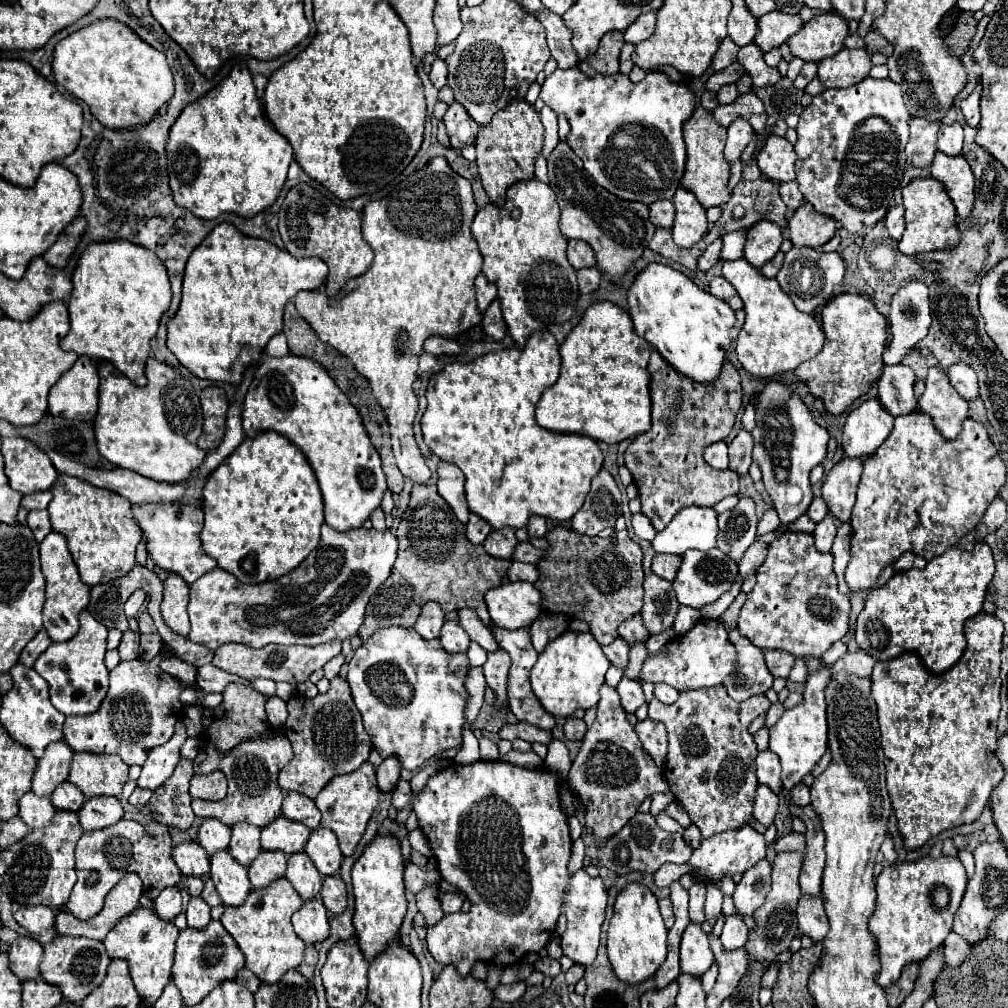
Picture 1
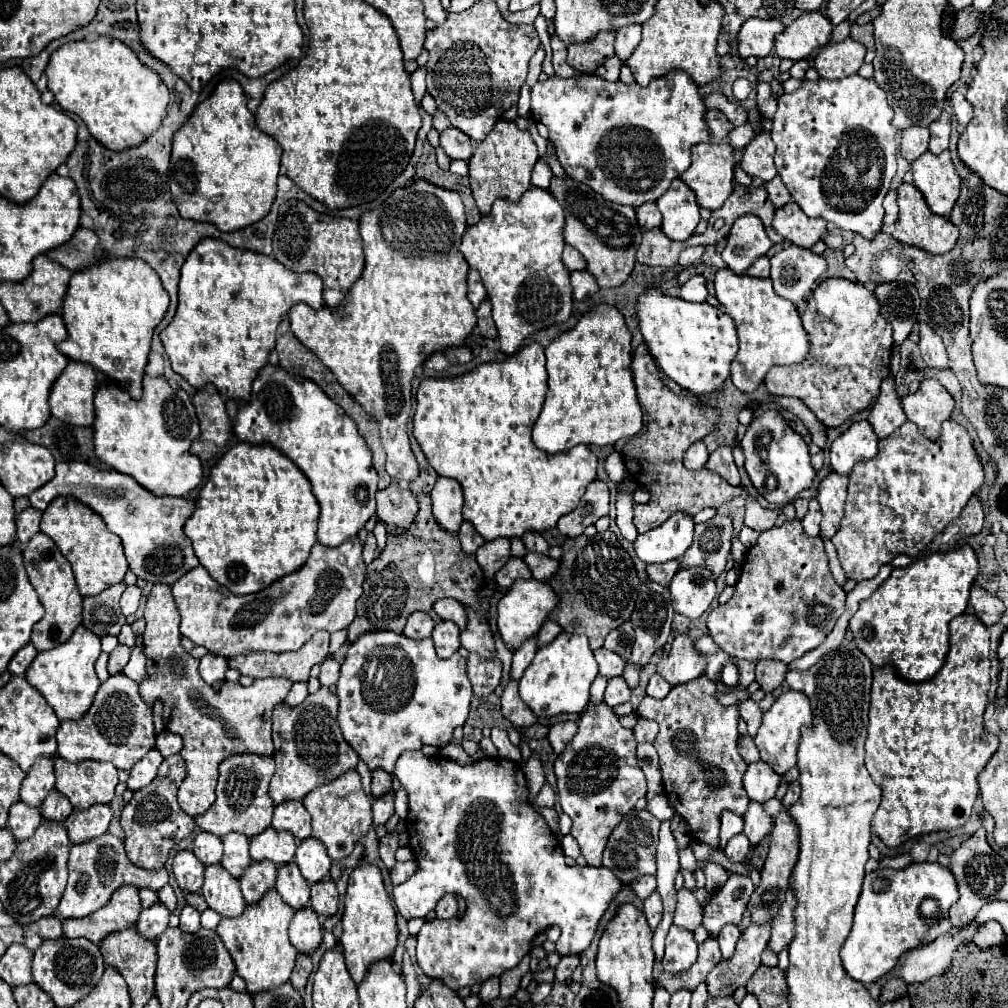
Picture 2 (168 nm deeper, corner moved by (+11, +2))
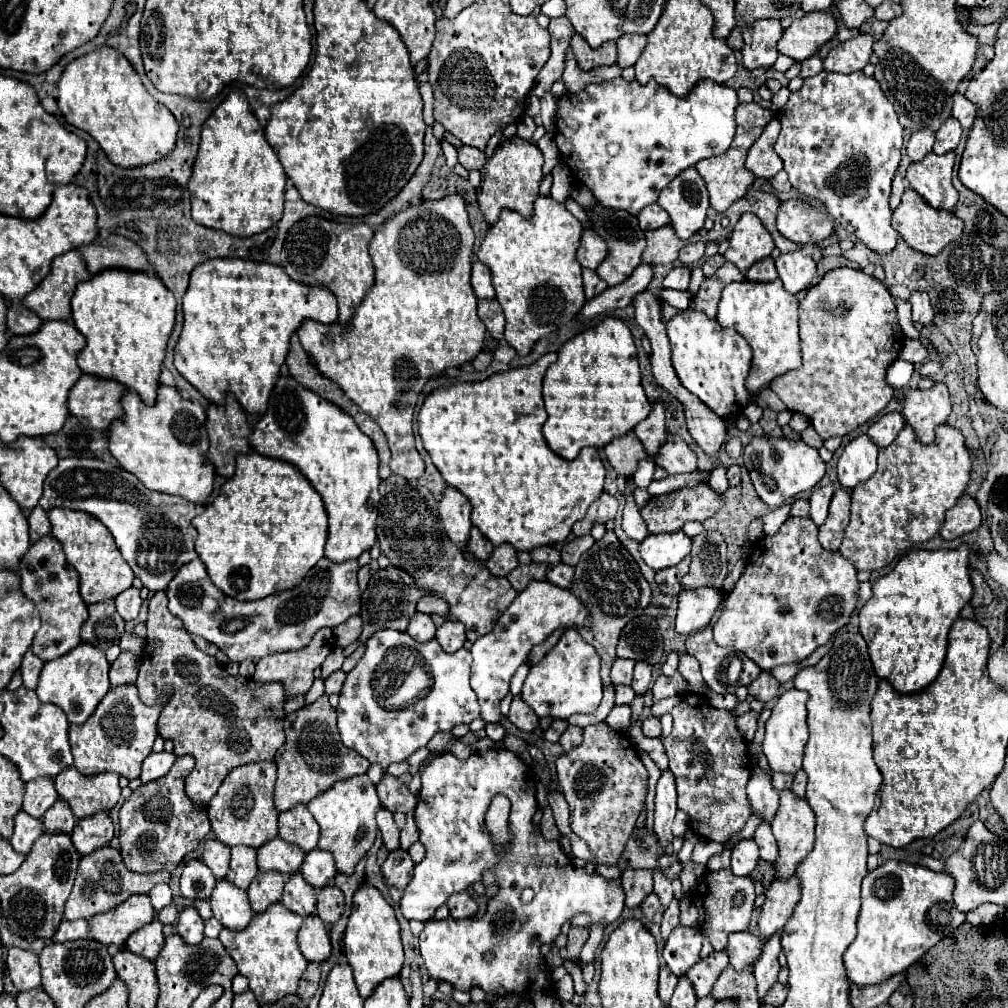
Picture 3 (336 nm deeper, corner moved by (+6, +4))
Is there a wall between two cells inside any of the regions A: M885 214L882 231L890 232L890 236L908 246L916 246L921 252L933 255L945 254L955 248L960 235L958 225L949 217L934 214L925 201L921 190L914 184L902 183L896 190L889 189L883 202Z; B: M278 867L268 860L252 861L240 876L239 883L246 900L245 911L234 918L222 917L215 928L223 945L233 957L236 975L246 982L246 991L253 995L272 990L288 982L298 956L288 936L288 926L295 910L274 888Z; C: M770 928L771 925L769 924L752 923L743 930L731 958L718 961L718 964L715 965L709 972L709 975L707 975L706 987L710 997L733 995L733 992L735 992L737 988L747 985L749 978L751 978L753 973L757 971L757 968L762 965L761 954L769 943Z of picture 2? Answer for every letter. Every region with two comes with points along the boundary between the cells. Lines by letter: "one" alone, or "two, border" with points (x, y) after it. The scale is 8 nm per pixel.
A: two, border (896, 191), (897, 217), (891, 226), (890, 232)
B: two, border (273, 887), (257, 901), (246, 903)
C: one

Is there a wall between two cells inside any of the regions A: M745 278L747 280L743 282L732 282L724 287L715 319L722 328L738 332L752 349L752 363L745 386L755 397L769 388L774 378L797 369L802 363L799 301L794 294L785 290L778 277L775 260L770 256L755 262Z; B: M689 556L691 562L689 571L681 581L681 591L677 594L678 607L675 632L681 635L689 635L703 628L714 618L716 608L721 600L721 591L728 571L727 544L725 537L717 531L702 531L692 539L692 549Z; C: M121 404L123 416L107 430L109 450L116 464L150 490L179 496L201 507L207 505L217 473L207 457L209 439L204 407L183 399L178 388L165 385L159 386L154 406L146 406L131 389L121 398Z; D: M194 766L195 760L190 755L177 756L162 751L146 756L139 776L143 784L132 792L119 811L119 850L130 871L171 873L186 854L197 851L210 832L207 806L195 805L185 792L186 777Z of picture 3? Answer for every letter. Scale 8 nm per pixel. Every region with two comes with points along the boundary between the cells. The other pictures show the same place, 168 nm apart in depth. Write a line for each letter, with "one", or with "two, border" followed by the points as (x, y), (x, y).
A: two, border (779, 277), (763, 282), (747, 280)
B: two, border (681, 591), (706, 585), (720, 591)
C: one
D: two, border (177, 756), (164, 775), (143, 783)

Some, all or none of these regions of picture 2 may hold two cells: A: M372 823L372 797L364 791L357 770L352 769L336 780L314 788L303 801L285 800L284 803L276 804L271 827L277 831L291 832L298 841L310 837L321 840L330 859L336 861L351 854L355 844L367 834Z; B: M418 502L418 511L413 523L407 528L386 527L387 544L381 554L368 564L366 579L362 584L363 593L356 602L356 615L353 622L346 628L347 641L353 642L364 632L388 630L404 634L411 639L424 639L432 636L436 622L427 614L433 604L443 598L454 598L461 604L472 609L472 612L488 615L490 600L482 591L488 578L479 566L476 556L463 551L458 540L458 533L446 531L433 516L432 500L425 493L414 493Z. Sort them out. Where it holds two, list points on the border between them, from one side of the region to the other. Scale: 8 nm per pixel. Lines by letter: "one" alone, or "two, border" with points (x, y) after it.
A: two, border (302, 801), (302, 805), (311, 818), (311, 836)
B: two, border (426, 612), (415, 610), (407, 618), (402, 629), (403, 633)

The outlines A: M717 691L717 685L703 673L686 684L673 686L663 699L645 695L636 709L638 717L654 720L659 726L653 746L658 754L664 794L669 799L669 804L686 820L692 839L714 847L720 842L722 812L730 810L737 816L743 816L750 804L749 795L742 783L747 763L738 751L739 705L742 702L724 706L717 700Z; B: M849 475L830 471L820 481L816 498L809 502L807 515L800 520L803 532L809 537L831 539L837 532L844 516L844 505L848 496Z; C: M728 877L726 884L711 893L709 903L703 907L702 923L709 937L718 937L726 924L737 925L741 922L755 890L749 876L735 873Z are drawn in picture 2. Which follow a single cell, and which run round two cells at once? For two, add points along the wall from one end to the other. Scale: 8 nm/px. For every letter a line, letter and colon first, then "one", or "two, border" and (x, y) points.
A: one
B: two, border (816, 498), (821, 513), (819, 522), (820, 535)
C: one

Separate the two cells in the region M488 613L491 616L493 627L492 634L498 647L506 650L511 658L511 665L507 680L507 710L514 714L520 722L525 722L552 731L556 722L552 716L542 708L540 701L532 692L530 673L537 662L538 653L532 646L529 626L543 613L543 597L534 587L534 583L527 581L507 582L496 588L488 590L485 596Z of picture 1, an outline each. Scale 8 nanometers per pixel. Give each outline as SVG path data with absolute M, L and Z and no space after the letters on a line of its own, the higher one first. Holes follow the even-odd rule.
M527 581L507 582L488 590L485 596L494 625L505 630L527 628L543 613L543 597Z
M493 625L491 631L496 642L498 642L498 647L506 650L511 658L507 680L508 712L514 714L520 722L525 722L532 724L532 726L536 726L537 728L545 728L552 731L552 728L554 728L556 724L555 716L548 714L548 712L542 708L540 701L536 698L536 695L534 695L531 689L530 673L534 664L537 662L539 654L536 653L534 646L532 646L529 627L519 628L518 630L505 630Z

